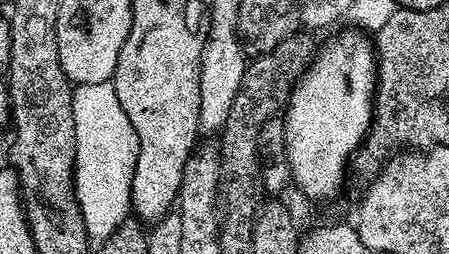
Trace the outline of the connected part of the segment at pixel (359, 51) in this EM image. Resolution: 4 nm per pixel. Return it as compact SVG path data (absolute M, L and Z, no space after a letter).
M349 29L350 31L342 31L339 35L334 35L331 37L330 40L327 41L326 44L319 46L317 48L314 60L310 63L310 66L306 68L306 71L303 73L302 78L298 80L297 83L294 84L294 91L290 94L290 101L286 104L284 108L284 122L285 122L285 129L286 129L286 157L288 161L288 165L290 166L290 177L293 183L293 186L298 186L300 190L303 191L304 194L307 195L310 199L334 199L338 195L338 190L342 187L342 182L346 179L346 171L348 175L348 168L351 166L352 163L352 156L355 151L358 150L359 147L362 145L362 140L366 138L366 132L370 129L370 118L374 115L374 92L376 90L376 80L378 78L378 61L376 58L376 47L375 44L372 42L371 36L369 34L363 33L361 30L358 29Z

